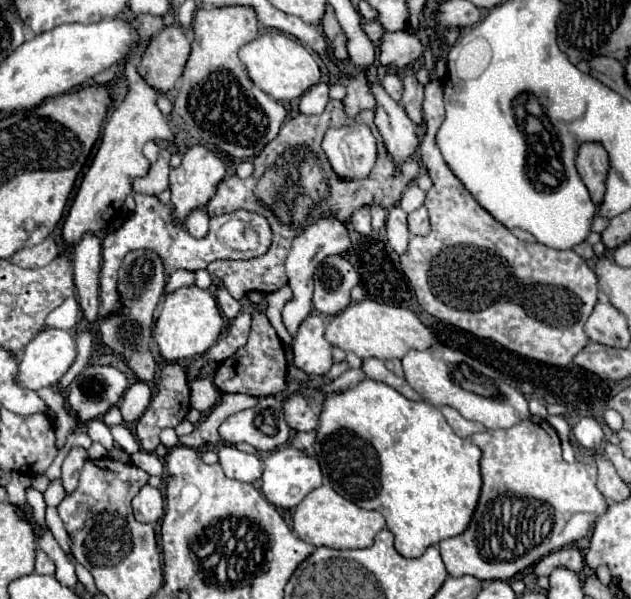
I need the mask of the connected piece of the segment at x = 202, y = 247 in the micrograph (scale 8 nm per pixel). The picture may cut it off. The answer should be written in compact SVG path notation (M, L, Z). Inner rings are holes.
M133 194L135 198L135 212L123 222L123 226L119 230L115 230L113 234L107 234L103 238L103 268L101 268L101 306L107 314L115 314L117 310L121 310L121 296L119 296L119 290L117 290L117 268L121 266L123 258L127 252L131 250L139 250L139 248L145 248L145 250L153 250L155 254L161 256L163 260L163 270L165 274L173 274L177 270L189 270L189 272L197 272L201 268L207 268L211 262L215 260L249 260L249 258L255 258L255 256L263 256L271 242L273 242L273 232L271 232L271 226L267 224L267 220L263 216L259 216L257 212L249 212L249 210L237 210L237 212L231 212L231 214L223 214L221 216L213 217L210 219L209 234L205 238L193 238L185 226L179 226L175 224L173 220L173 208L171 204L163 204L159 202L157 196L145 196L145 194ZM231 218L241 218L241 220L253 220L255 224L255 230L261 238L261 250L255 250L255 252L235 252L235 250L229 250L227 246L223 246L219 240L217 240L217 230Z

